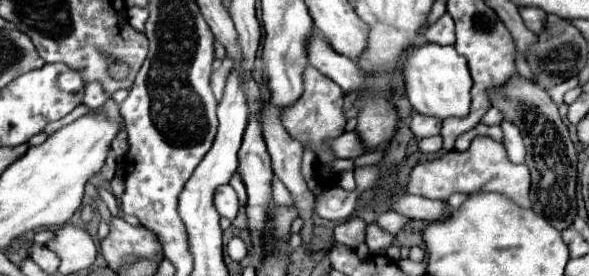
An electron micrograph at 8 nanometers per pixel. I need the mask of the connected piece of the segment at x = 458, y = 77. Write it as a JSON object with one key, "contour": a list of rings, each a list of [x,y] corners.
{"contour":[[[421,44],[413,48],[411,56],[401,68],[405,78],[407,98],[417,114],[435,116],[439,120],[457,116],[465,118],[471,106],[471,74],[467,70],[467,60],[457,54],[453,46],[439,46],[439,44]]]}

